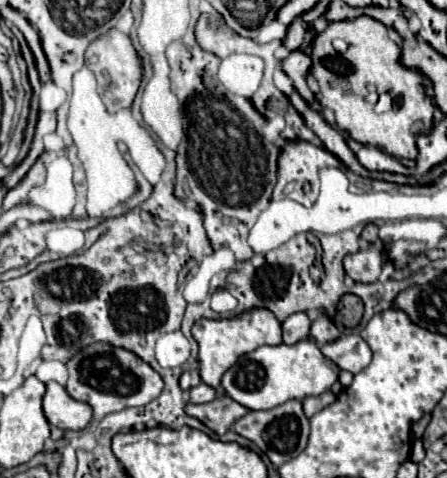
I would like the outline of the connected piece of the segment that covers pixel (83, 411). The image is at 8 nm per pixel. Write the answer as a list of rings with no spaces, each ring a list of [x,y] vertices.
[[[47,382],[47,392],[43,396],[43,410],[51,426],[61,430],[83,430],[89,426],[93,412],[87,402],[79,402],[67,394],[67,390],[57,382]]]

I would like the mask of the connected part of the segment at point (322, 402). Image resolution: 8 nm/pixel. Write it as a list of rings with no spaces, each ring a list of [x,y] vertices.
[[[331,390],[323,392],[323,396],[309,396],[307,400],[303,400],[305,416],[311,418],[313,414],[317,414],[317,412],[321,412],[325,406],[329,406],[333,400],[335,400],[335,394],[333,394]]]

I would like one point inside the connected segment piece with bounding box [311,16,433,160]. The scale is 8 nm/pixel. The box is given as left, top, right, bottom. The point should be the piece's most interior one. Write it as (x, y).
(371, 57)

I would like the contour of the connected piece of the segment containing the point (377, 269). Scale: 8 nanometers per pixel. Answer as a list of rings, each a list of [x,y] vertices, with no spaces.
[[[377,246],[359,250],[357,254],[345,256],[345,272],[355,282],[375,282],[383,268],[383,256]]]

